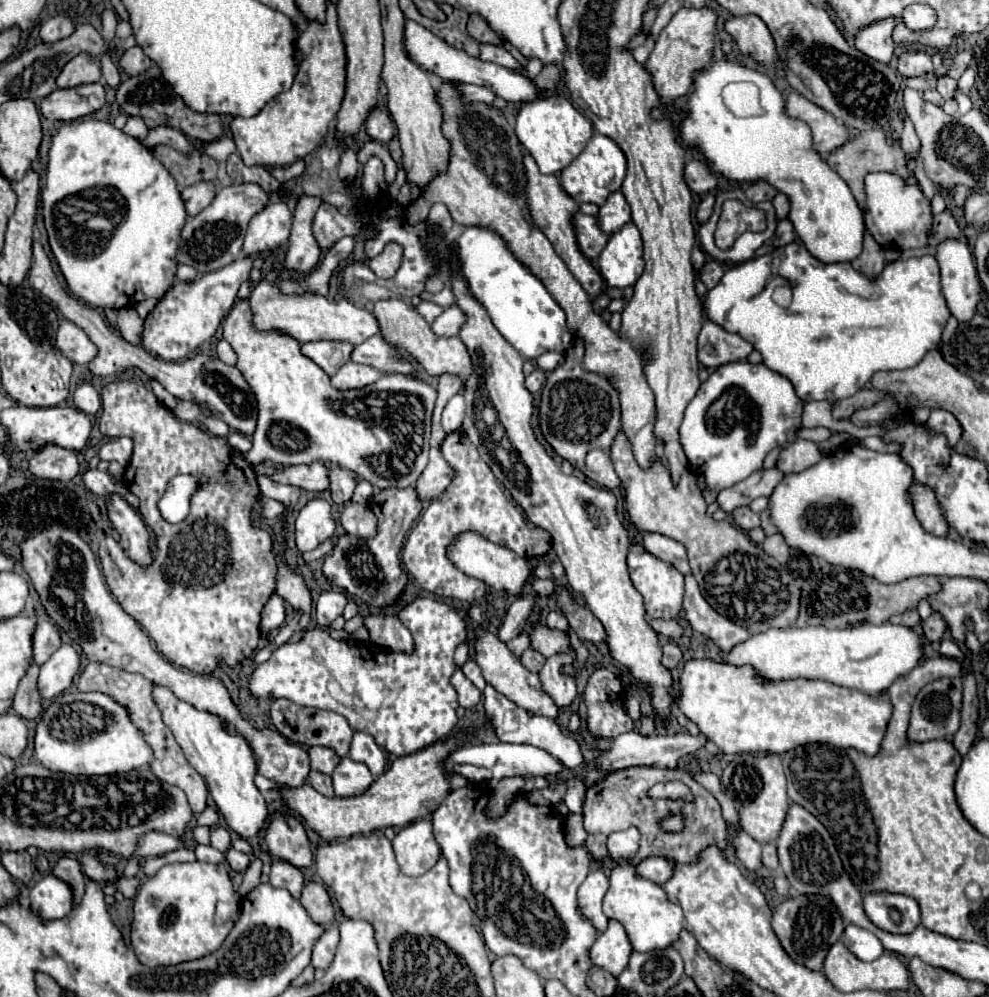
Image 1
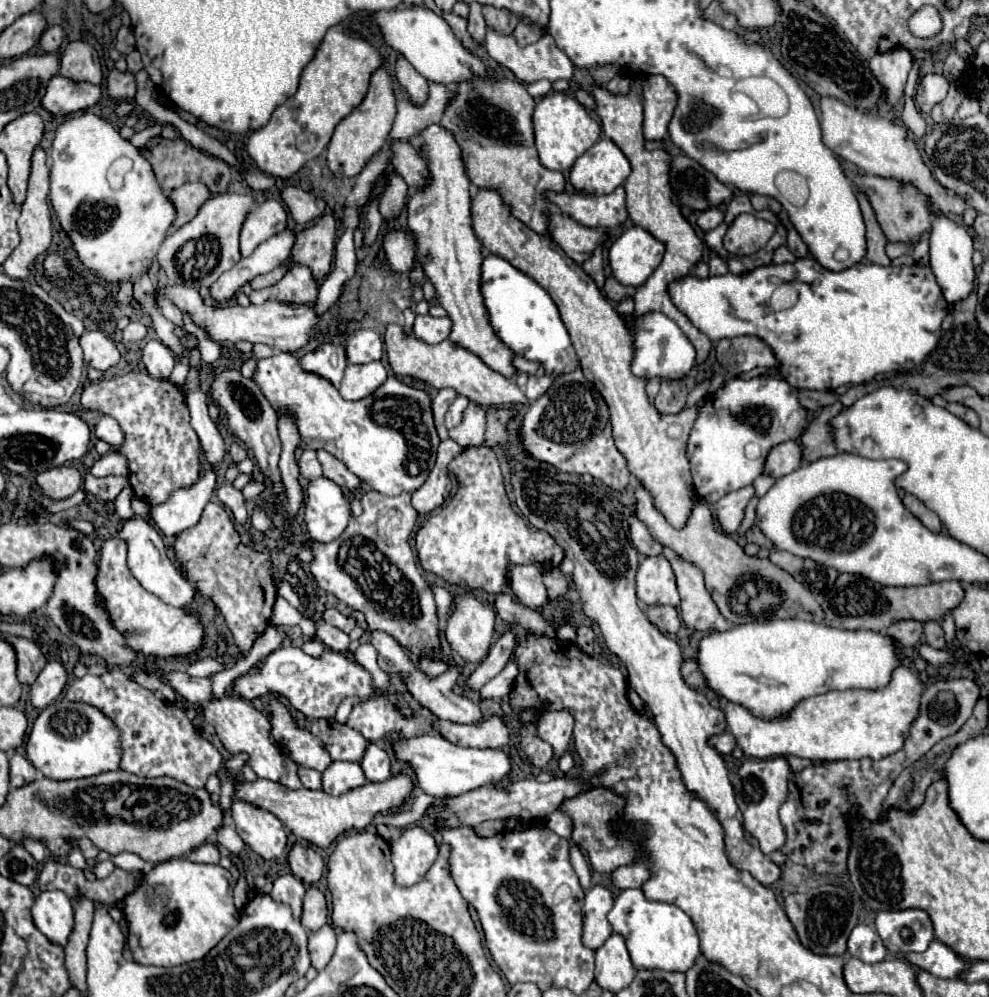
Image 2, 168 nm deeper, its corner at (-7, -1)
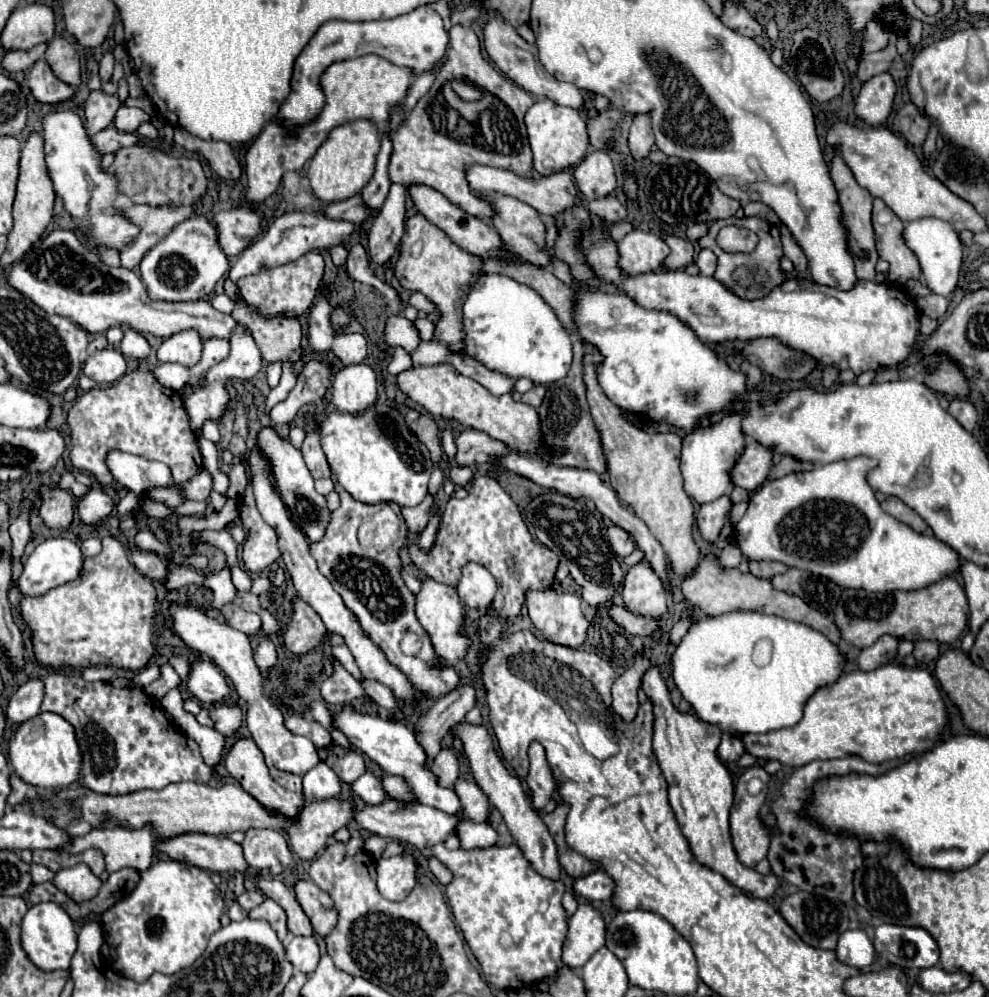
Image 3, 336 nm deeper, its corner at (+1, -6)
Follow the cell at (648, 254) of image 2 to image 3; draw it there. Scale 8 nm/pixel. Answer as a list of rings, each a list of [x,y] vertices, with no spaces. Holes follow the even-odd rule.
[[[634,229],[618,243],[618,269],[628,277],[654,273],[660,271],[668,253],[668,245],[658,235]]]

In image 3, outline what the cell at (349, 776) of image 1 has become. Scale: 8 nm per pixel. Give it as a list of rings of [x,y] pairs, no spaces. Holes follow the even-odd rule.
[[[318,763],[304,775],[304,799],[322,801],[340,795],[342,779],[326,763]]]

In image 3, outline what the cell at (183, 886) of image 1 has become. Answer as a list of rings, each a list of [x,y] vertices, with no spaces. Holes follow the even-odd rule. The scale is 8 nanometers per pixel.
[[[174,859],[154,863],[148,871],[142,873],[136,889],[124,901],[118,901],[102,915],[106,939],[116,951],[118,973],[132,981],[146,981],[154,971],[172,975],[184,967],[190,967],[204,953],[208,939],[220,929],[222,911],[224,899],[216,891],[216,885],[206,871],[194,865],[184,865]]]

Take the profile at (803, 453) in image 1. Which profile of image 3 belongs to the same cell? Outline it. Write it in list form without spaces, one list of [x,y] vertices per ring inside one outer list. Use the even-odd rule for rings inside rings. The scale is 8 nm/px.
[[[748,437],[744,453],[732,469],[732,479],[738,487],[754,491],[760,485],[764,485],[770,469],[772,469],[772,449]]]

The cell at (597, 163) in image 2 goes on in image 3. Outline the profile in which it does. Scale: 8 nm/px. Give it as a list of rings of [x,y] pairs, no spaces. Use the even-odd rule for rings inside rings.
[[[598,149],[588,153],[582,163],[574,167],[574,181],[586,199],[610,195],[616,189],[616,171],[610,155]]]

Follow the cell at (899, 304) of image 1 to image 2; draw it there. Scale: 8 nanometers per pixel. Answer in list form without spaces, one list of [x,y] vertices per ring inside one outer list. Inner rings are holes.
[[[798,258],[792,264],[760,266],[748,274],[724,274],[724,276],[684,276],[668,284],[668,294],[674,306],[712,342],[722,338],[736,338],[752,334],[762,338],[780,360],[780,376],[794,388],[808,390],[836,390],[844,384],[862,384],[882,372],[900,372],[918,368],[924,358],[936,348],[942,334],[940,324],[948,314],[948,302],[942,296],[940,286],[930,266],[876,266],[856,264],[842,272],[830,272],[822,268],[814,258]],[[778,282],[794,282],[798,302],[782,312],[766,314],[770,296]]]

